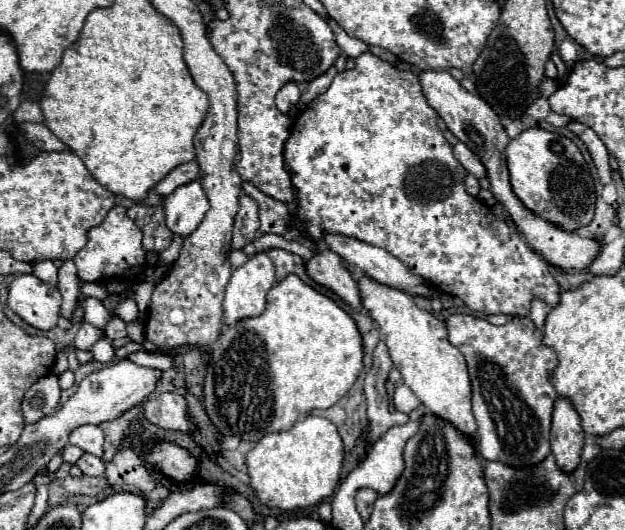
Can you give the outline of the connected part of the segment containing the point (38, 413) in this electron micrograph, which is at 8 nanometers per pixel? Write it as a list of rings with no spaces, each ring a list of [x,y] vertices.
[[[45,374],[43,378],[37,378],[37,382],[25,392],[23,398],[23,420],[27,422],[39,422],[39,418],[45,418],[51,414],[61,398],[59,388],[59,376],[57,374]]]

